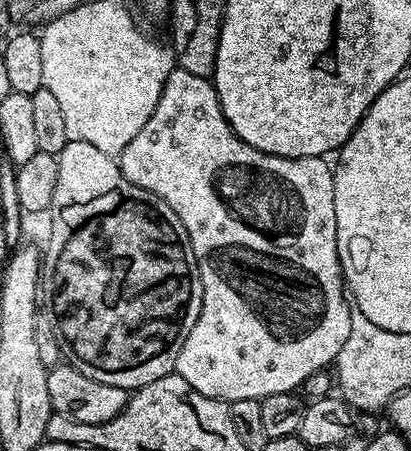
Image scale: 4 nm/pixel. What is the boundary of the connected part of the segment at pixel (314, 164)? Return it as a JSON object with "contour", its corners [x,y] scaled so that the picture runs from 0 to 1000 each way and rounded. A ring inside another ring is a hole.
{"contour":[[[423,153],[397,188],[397,206],[387,215],[387,233],[377,233],[377,251],[358,259],[358,277],[348,277],[348,286],[328,295],[328,306],[309,322],[309,330],[299,330],[290,359],[299,392],[309,392],[309,401],[338,410],[338,419],[358,419],[358,428],[377,428],[377,437],[406,446],[406,455],[426,463],[426,481],[445,490],[445,508],[455,508],[465,552],[479,572],[479,594],[494,632],[489,692],[484,712],[474,712],[474,729],[455,738],[455,756],[445,756],[445,774],[436,774],[426,816],[426,829],[445,836],[445,845],[455,845],[465,863],[494,871],[494,880],[543,885],[555,896],[594,885],[635,887],[640,880],[659,880],[659,871],[720,869],[732,851],[747,845],[747,836],[757,836],[757,827],[793,820],[818,798],[854,732],[847,690],[852,665],[844,661],[844,639],[830,605],[830,574],[820,568],[810,370],[791,364],[788,350],[701,353],[652,344],[601,322],[601,313],[582,306],[547,266],[528,200],[518,195],[516,182],[494,171],[474,171],[474,162]]]}

